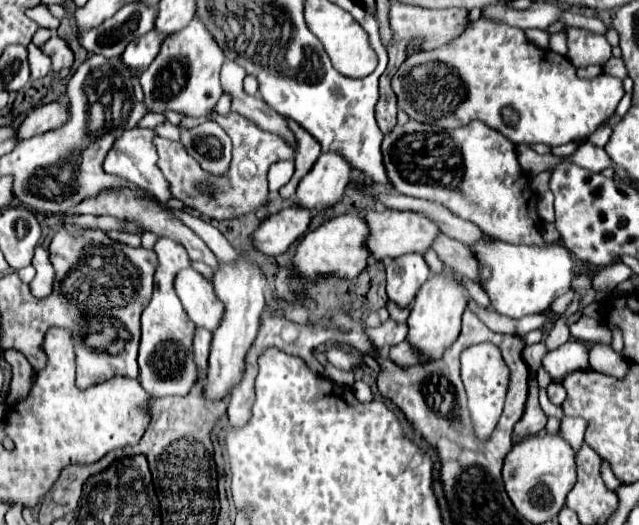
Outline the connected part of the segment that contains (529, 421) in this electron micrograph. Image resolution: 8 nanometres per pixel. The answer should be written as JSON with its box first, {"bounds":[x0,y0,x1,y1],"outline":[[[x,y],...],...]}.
{"bounds":[515,377,547,437],"outline":[[[531,377],[531,379],[529,379],[529,399],[527,399],[527,403],[525,403],[525,413],[523,413],[523,417],[519,419],[519,423],[515,425],[515,435],[517,435],[517,437],[535,435],[535,433],[539,433],[539,431],[545,427],[545,423],[547,423],[547,417],[545,417],[545,413],[541,411],[541,406],[539,401],[537,401],[537,391],[539,391],[537,379]]]}

